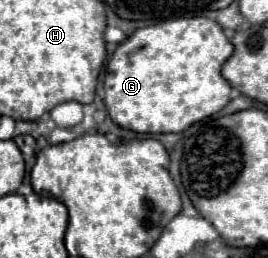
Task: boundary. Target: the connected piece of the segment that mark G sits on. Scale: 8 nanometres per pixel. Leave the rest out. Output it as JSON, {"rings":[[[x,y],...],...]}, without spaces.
{"rings":[[[198,16],[198,18],[170,18],[155,24],[138,28],[128,36],[112,54],[106,64],[104,76],[104,104],[112,122],[122,128],[140,134],[160,134],[160,132],[184,132],[194,122],[200,122],[216,112],[220,112],[230,102],[232,86],[222,78],[220,68],[232,56],[234,46],[224,36],[218,22]]]}

